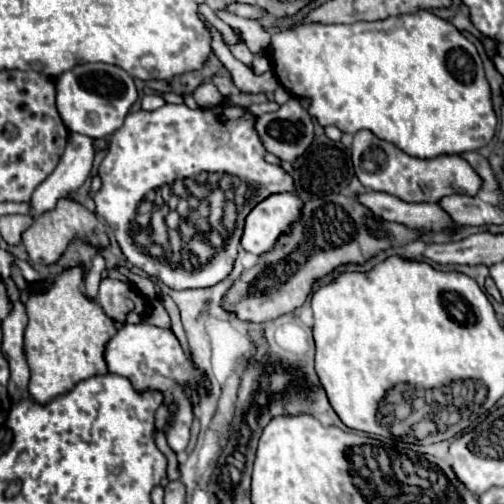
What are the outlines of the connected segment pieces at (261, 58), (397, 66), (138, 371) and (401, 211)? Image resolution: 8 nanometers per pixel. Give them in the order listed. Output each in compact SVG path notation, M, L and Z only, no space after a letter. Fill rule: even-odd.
M260 51L260 53L254 55L254 71L256 71L256 73L264 73L264 71L268 71L270 67L272 67L270 57L268 57L264 51Z
M422 9L382 21L350 25L296 25L272 36L270 55L278 81L294 97L308 97L312 101L308 113L322 127L334 125L344 133L368 129L378 139L390 141L404 153L422 159L478 151L496 133L498 121L492 109L492 93L476 47L452 23L430 11Z
M136 323L136 325L124 325L108 343L106 347L106 363L108 371L126 377L132 387L138 393L144 391L160 391L164 395L164 405L176 403L176 415L174 415L174 425L166 425L166 439L172 451L180 453L186 449L188 439L190 439L190 427L192 427L192 403L184 391L184 387L194 385L198 393L210 389L210 381L206 379L206 373L200 371L190 355L182 349L180 341L172 333L172 329L162 329L150 323Z
M366 191L356 199L384 221L396 221L412 229L448 229L450 217L436 203L406 203L380 191Z

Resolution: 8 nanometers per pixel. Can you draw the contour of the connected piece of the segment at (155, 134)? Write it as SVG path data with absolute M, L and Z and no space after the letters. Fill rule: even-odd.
M164 103L156 111L140 109L136 113L128 113L124 125L114 133L114 139L110 135L108 153L98 167L102 189L94 195L94 205L96 205L94 213L100 219L106 219L106 223L112 227L114 237L122 253L126 255L128 263L136 265L150 277L156 277L170 289L212 287L232 273L238 255L240 231L230 235L222 251L218 251L216 257L208 261L202 269L186 271L182 267L170 267L168 263L162 263L152 255L144 253L140 247L136 247L130 235L130 223L136 217L138 203L144 199L148 191L174 183L176 179L186 179L200 173L226 173L230 169L230 175L236 175L246 183L254 183L256 193L250 197L246 209L252 209L258 201L264 201L274 193L288 193L288 191L294 193L294 185L286 185L286 181L294 181L294 179L282 167L264 161L266 149L254 129L254 121L256 117L244 107L224 105L224 103L210 109L202 109L202 107L190 109L184 103L182 105ZM218 113L244 113L244 115L238 119L220 119Z

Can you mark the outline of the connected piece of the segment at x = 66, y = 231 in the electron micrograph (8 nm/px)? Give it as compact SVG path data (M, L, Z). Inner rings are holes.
M60 199L56 209L40 215L32 227L28 227L22 235L22 243L30 255L30 259L34 263L46 263L46 265L52 265L60 259L60 255L66 251L68 243L76 241L76 239L82 239L94 247L108 247L110 245L110 239L106 235L106 227L104 223L92 213L92 211L86 211L80 203L72 201L72 199Z

